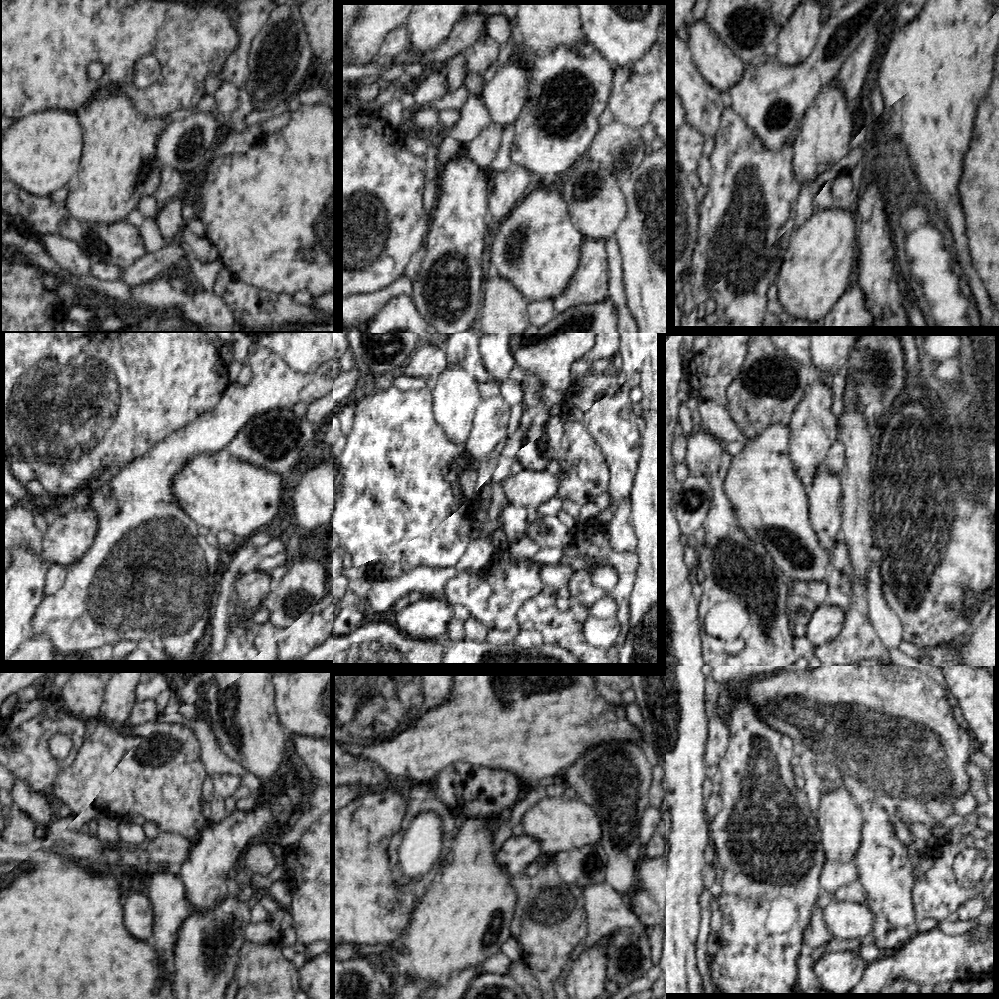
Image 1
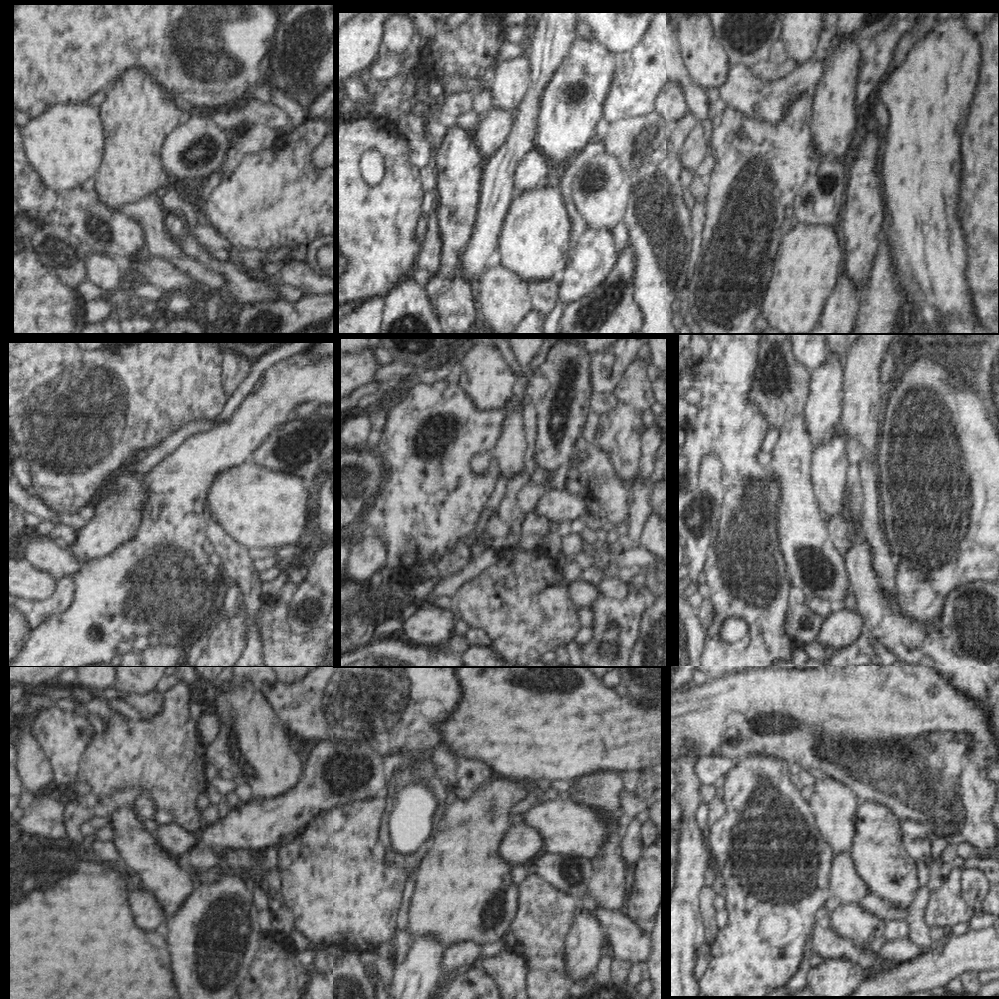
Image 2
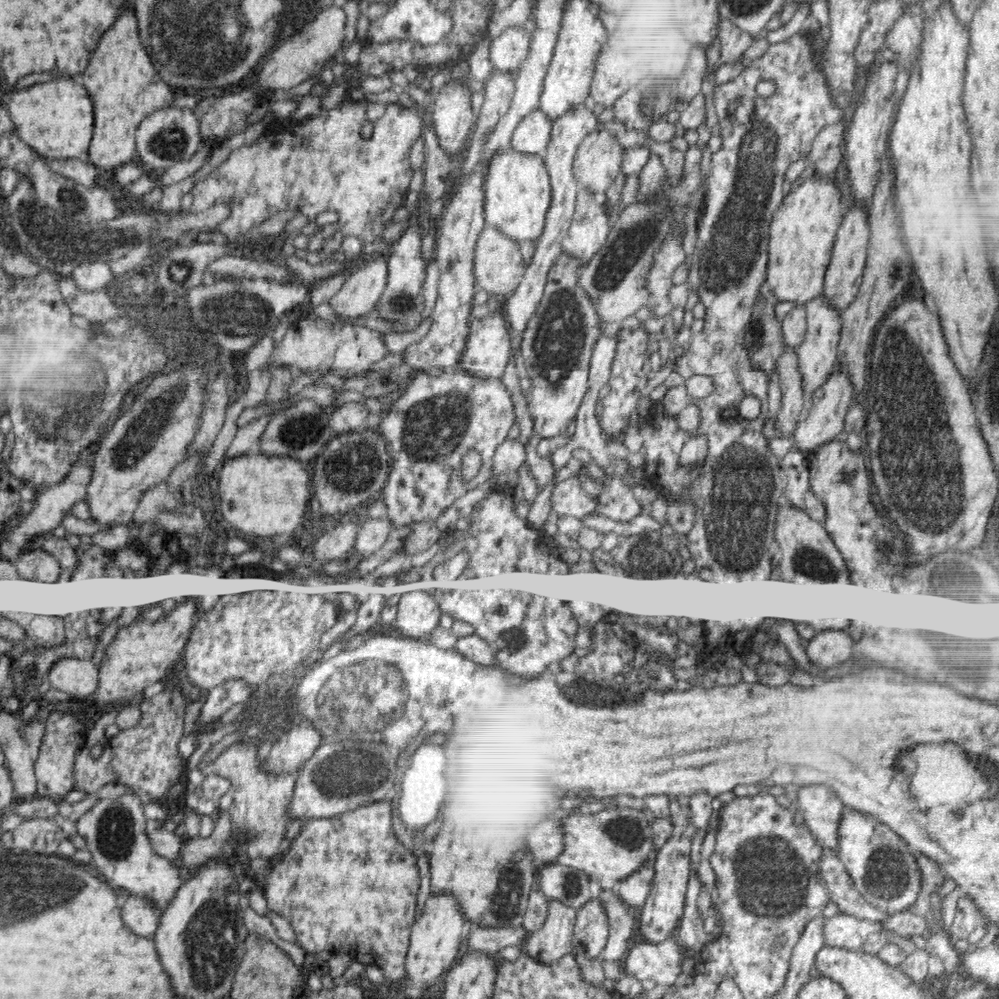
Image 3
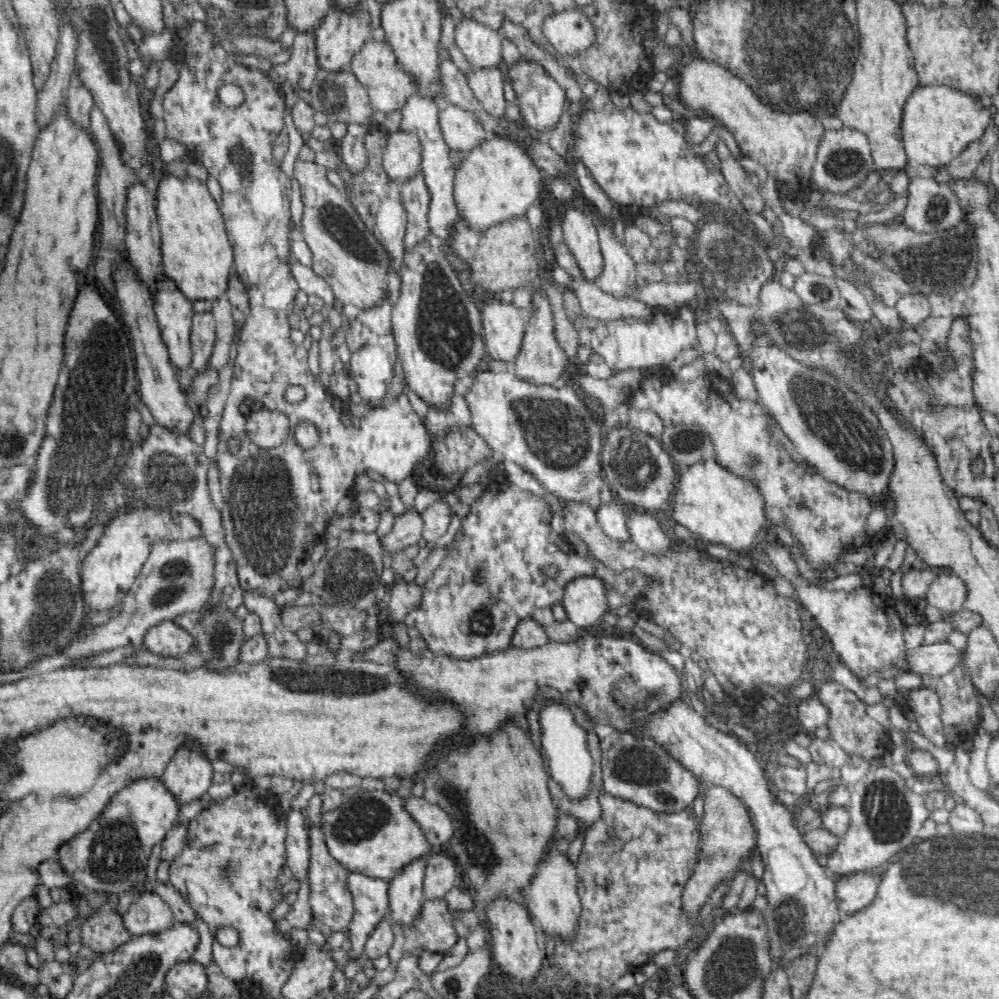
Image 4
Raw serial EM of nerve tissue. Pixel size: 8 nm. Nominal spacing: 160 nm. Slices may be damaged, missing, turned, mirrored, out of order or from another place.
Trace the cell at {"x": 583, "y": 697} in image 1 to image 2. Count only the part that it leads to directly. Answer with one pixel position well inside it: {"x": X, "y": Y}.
{"x": 894, "y": 731}

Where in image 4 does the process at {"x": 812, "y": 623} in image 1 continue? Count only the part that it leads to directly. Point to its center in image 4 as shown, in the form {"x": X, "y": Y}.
{"x": 167, "y": 639}

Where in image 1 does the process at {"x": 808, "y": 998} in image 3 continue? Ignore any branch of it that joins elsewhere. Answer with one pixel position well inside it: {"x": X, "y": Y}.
{"x": 838, "y": 972}

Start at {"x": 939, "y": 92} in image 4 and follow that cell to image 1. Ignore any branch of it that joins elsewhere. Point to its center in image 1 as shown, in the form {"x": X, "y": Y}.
{"x": 41, "y": 152}

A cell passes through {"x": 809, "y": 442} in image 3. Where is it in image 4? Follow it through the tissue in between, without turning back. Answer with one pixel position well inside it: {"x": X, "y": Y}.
{"x": 156, "y": 380}

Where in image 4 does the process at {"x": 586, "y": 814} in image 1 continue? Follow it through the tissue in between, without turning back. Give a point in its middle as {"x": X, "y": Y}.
{"x": 370, "y": 833}

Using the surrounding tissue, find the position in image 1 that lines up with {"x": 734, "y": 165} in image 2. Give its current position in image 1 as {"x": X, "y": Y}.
{"x": 735, "y": 153}

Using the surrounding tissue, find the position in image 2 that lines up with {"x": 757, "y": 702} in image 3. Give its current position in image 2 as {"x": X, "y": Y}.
{"x": 762, "y": 680}

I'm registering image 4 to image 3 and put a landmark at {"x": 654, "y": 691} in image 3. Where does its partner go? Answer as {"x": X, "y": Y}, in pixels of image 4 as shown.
{"x": 344, "y": 673}

